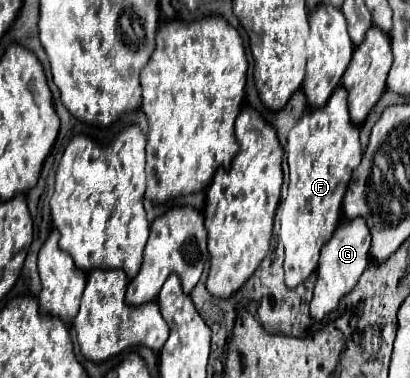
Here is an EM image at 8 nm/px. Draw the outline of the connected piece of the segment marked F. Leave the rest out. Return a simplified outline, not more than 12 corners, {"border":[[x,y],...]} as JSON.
{"border":[[339,86],[287,140],[285,284],[317,268],[361,164]]}

